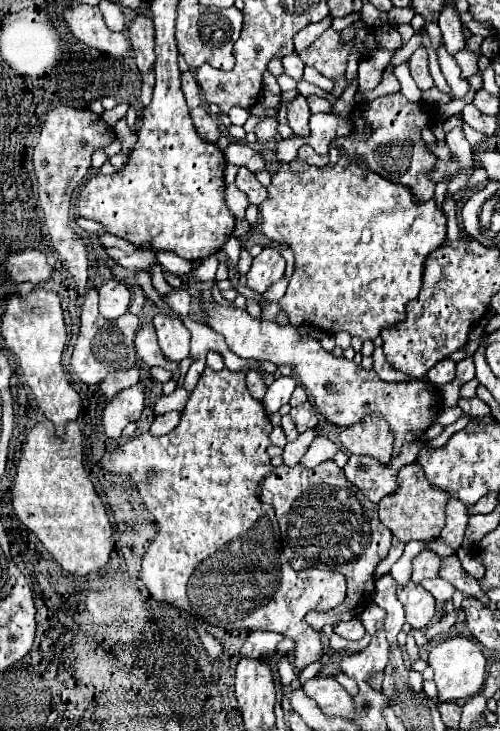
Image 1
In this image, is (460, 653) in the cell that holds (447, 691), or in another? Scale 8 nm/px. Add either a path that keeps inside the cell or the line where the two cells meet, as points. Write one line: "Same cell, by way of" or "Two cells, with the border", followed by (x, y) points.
Same cell, by way of (456, 673)

